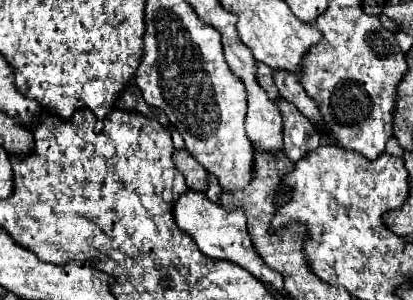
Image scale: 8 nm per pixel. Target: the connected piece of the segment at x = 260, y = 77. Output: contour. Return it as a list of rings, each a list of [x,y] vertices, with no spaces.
[[[261,62],[255,64],[255,78],[257,78],[257,84],[269,94],[271,100],[279,98],[279,92],[275,90],[275,84],[273,84],[273,70],[269,66],[263,66]]]

